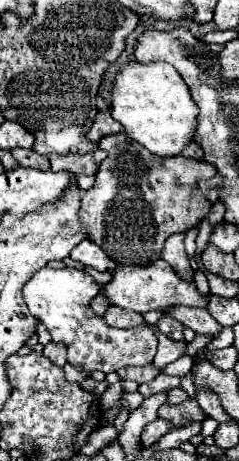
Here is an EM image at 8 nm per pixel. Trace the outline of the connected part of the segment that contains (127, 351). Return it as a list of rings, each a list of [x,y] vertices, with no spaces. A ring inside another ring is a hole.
[[[40,269],[24,287],[28,309],[46,325],[52,343],[62,343],[68,349],[68,363],[86,371],[112,373],[122,367],[150,365],[156,355],[156,335],[148,325],[136,329],[116,329],[106,325],[102,317],[90,311],[90,301],[98,295],[100,285],[84,269]]]

